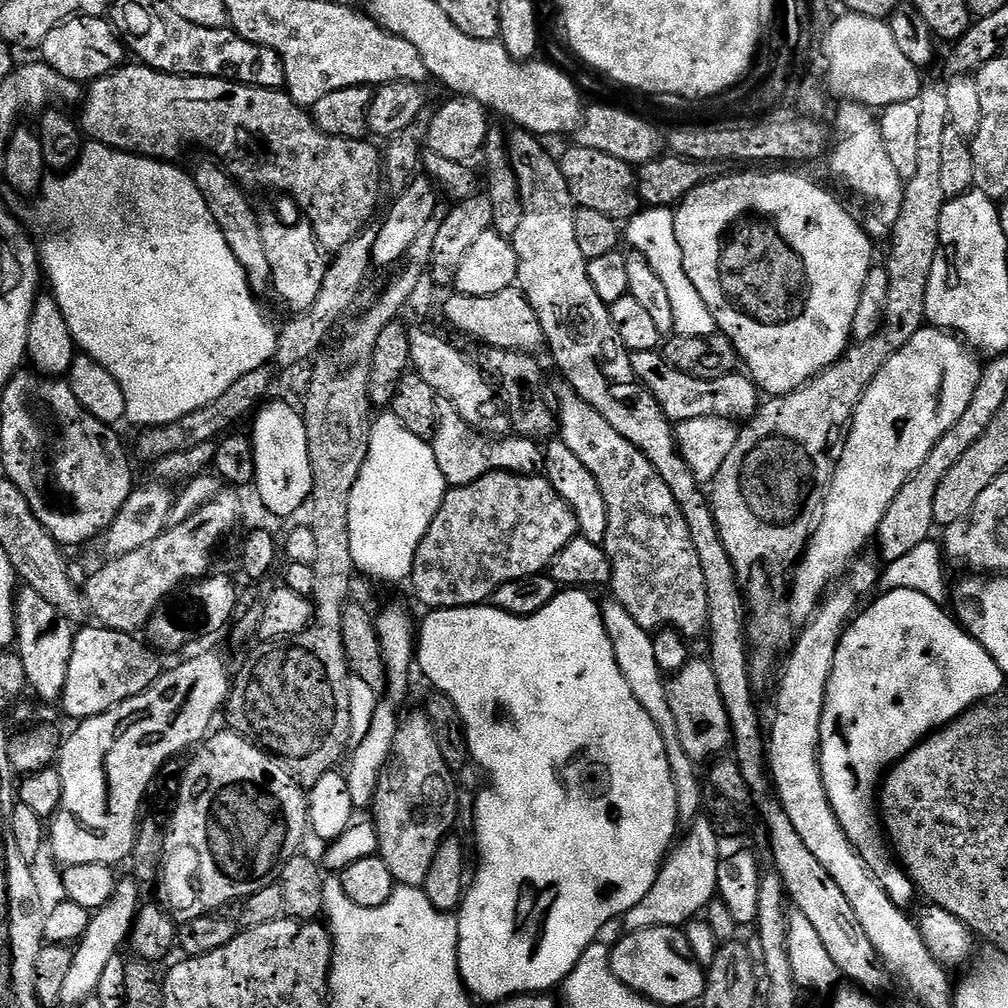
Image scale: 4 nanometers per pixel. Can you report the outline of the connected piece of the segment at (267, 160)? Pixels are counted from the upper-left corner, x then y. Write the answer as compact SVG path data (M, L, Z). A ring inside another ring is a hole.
M128 62L119 68L115 68L108 76L91 81L83 93L83 104L84 109L81 110L80 116L78 115L78 124L83 135L89 141L104 144L107 148L115 148L117 152L131 152L138 156L146 156L150 160L163 160L165 162L179 161L178 158L183 154L184 147L187 144L197 144L200 148L209 148L210 151L217 152L221 156L219 159L222 161L228 175L245 189L253 190L252 188L257 188L258 191L264 192L267 188L273 188L276 192L285 192L286 195L292 196L293 202L304 211L303 219L311 224L316 235L316 241L320 243L321 249L325 253L335 254L340 252L359 232L363 232L365 228L373 223L372 215L375 214L376 207L380 204L380 184L382 188L381 149L368 144L367 139L347 140L346 138L334 138L330 134L318 130L316 121L301 105L293 102L287 91L274 88L255 88L249 84L239 84L233 80L223 80L213 76L175 76L169 72L155 72L146 64Z

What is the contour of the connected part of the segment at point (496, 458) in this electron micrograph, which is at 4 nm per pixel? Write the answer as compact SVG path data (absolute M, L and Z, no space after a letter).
M444 398L439 401L439 416L430 443L445 485L454 488L466 486L491 472L516 472L519 476L539 476L544 472L545 449L537 441L515 434L509 434L505 440L495 440L492 436L483 436L480 431L479 427L462 418L451 400Z

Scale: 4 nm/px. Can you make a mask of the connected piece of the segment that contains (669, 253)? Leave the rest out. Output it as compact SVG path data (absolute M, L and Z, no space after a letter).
M645 207L637 211L626 224L626 244L629 244L627 247L643 254L646 262L650 262L654 274L658 274L662 286L666 286L670 294L670 306L674 310L675 335L715 336L718 329L714 314L710 314L710 306L702 302L702 294L698 294L694 282L690 282L684 269L682 246L678 246L678 234L674 234L675 221L676 214L672 208Z

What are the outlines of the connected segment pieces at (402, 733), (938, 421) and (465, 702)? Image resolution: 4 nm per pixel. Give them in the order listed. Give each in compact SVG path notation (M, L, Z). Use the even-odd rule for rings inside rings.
M427 711L407 716L400 720L392 756L380 775L380 790L372 801L370 815L380 842L378 855L390 866L397 885L423 888L438 848L455 829L457 777L446 766L442 750L438 750L438 738L434 738Z
M925 326L878 370L874 382L870 382L866 394L858 402L852 423L846 429L848 441L844 444L844 453L841 456L839 453L838 463L832 473L832 485L824 503L824 512L820 515L820 525L816 527L816 533L795 565L796 577L790 580L793 621L807 622L815 616L826 593L837 583L835 580L840 575L841 579L851 569L859 557L856 555L868 543L873 543L882 518L886 518L886 510L890 510L890 502L894 502L898 490L902 490L912 473L922 466L922 462L926 462L930 450L934 450L942 434L946 434L946 430L950 430L950 426L954 426L954 422L966 414L966 406L970 406L970 398L974 398L974 390L978 390L980 381L982 364L975 358L955 335Z
M575 586L569 587L567 590L557 591L556 597L544 607L538 610L538 614L533 616L511 616L502 610L491 606L473 606L470 608L442 608L432 610L427 613L428 617L424 620L424 625L419 625L418 628L418 668L424 671L424 676L433 684L437 693L446 695L454 702L454 706L458 706L458 714L464 720L464 731L468 734L468 750L473 761L476 760L482 767L488 771L488 776L492 779L492 788L488 788L476 800L476 848L480 851L480 869L476 872L476 877L471 877L470 883L467 885L464 893L464 901L461 902L458 909L458 964L460 966L460 976L464 980L464 987L477 1001L485 1000L486 1003L492 1006L499 1005L502 1000L509 1000L511 996L522 996L525 994L544 994L555 986L563 985L564 980L574 970L574 966L582 958L582 954L591 944L597 943L600 931L607 926L611 920L619 921L627 912L634 906L638 906L638 902L642 902L642 898L646 898L646 894L650 894L650 886L654 886L654 882L658 878L660 868L665 862L665 859L673 847L676 836L676 824L681 823L680 815L678 814L678 794L672 771L670 770L670 762L666 754L666 746L662 742L662 734L658 734L658 726L654 726L654 718L650 718L650 714L646 714L646 710L642 710L642 706L638 706L638 698L634 698L634 690L630 690L630 686L626 683L626 678L622 678L622 670L618 668L618 662L614 658L614 646L610 642L610 638L606 632L604 619L600 613L601 605L596 604L596 600L591 591L581 590Z

